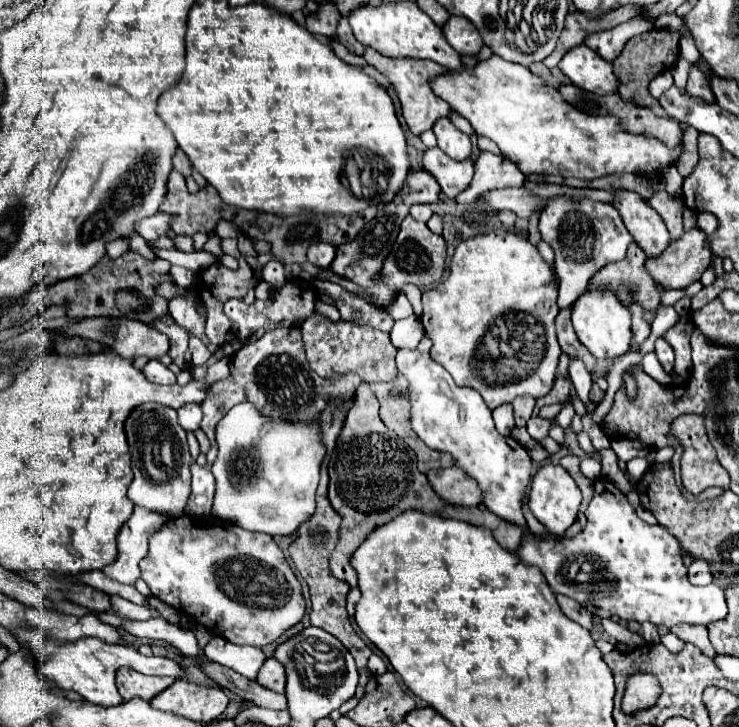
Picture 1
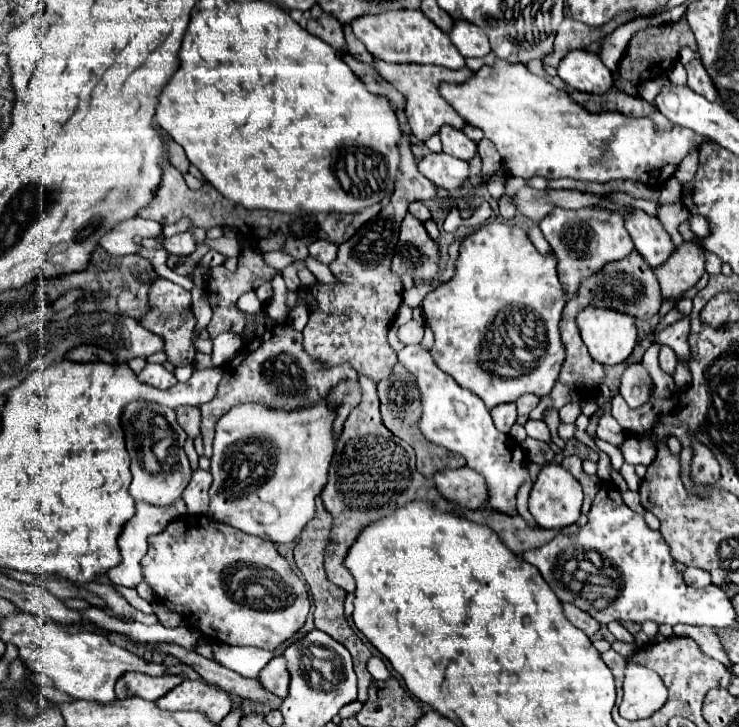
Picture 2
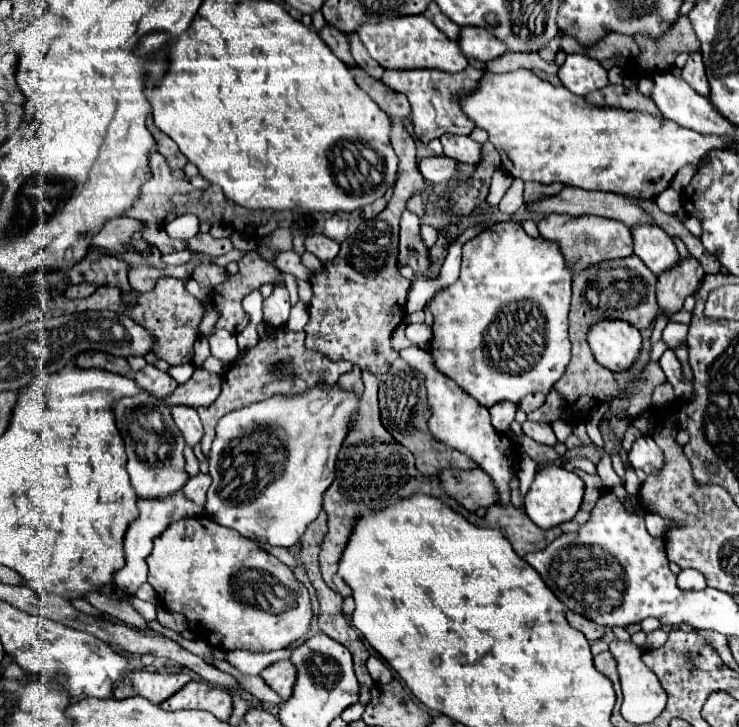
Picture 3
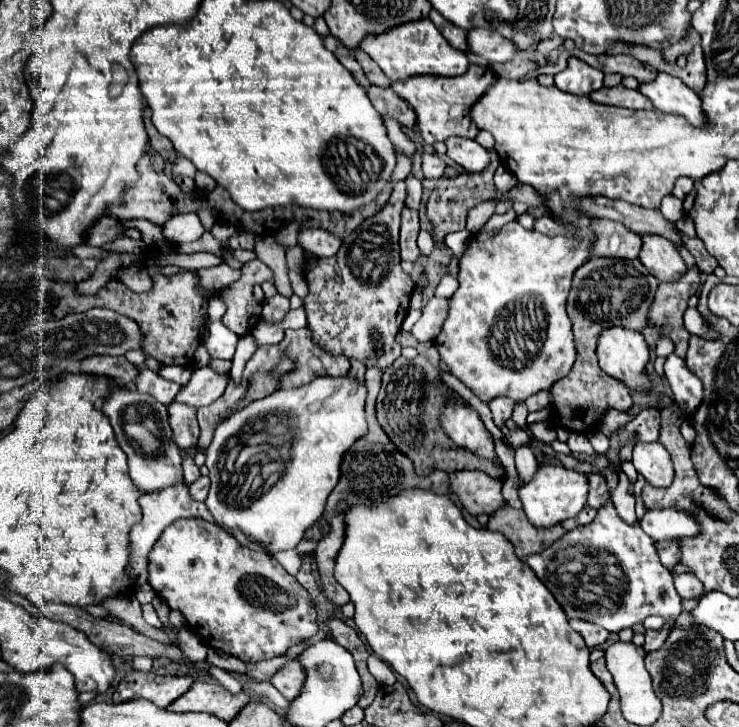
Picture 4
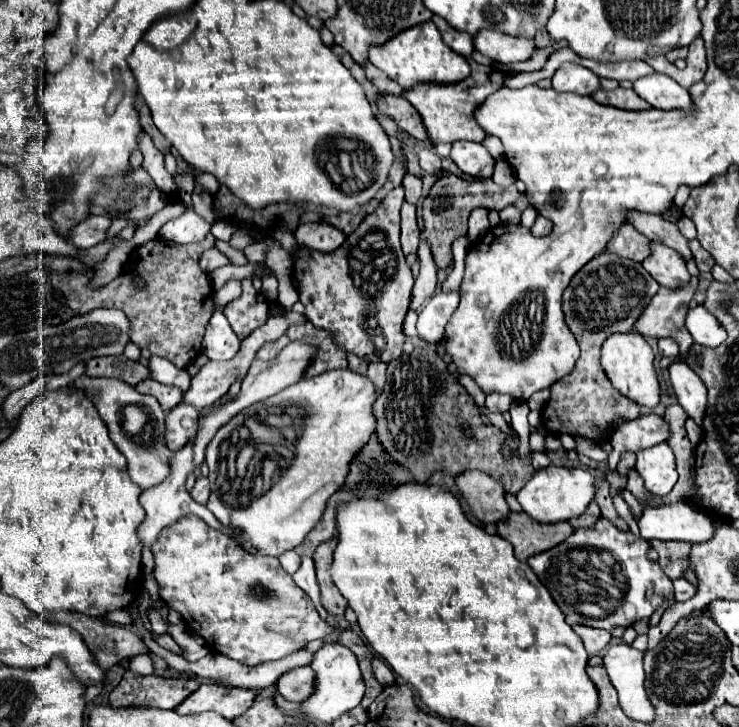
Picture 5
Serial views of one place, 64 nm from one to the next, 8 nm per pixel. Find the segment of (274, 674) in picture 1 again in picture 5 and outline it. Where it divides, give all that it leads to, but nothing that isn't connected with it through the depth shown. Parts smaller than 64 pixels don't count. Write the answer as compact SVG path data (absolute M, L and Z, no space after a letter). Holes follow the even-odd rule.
M300 666L294 670L288 670L282 674L276 682L278 692L292 702L302 702L304 698L310 696L314 688L314 670L310 666Z

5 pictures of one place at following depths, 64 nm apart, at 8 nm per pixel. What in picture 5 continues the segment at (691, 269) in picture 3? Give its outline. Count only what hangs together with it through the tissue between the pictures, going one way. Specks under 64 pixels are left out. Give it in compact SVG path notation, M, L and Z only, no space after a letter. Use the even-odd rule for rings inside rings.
M690 278L686 286L674 290L662 286L642 312L640 320L634 324L634 332L656 338L668 336L678 342L680 356L686 356L694 340L684 326L684 318L696 288L698 288L698 278Z

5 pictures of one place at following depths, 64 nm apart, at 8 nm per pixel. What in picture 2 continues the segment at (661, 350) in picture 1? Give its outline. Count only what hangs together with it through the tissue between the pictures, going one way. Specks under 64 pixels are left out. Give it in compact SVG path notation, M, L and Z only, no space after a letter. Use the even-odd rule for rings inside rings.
M660 346L660 366L662 366L662 370L666 374L674 374L676 364L678 364L678 360L676 360L674 350L668 348L668 346Z

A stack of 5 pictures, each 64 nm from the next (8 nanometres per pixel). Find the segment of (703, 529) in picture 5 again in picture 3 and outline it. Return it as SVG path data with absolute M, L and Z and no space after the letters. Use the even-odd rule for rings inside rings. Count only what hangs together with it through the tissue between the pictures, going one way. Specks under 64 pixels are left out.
M652 512L646 514L646 530L648 530L652 536L664 536L664 532L668 530L668 526L670 526L670 522L664 520L662 516L652 514Z

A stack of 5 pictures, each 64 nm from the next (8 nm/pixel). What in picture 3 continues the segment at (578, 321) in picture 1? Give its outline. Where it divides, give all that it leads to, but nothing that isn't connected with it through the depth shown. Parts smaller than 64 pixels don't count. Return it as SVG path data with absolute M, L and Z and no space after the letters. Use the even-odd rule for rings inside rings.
M602 320L588 330L588 346L594 358L612 372L630 368L642 348L638 328L624 320Z

